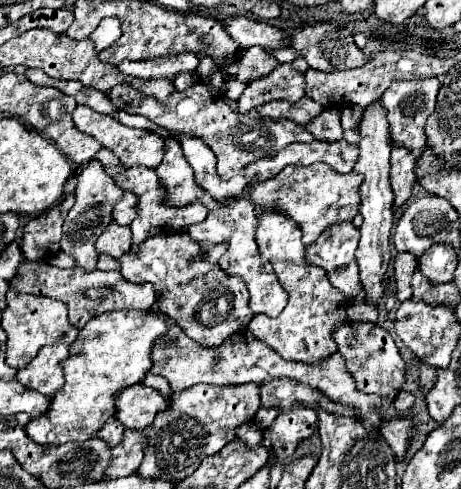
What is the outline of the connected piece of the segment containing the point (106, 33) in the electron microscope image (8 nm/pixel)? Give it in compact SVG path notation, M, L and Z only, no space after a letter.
M106 18L98 24L98 28L88 36L90 40L94 40L94 50L102 52L106 48L110 48L110 44L114 44L120 38L120 20L118 18Z

